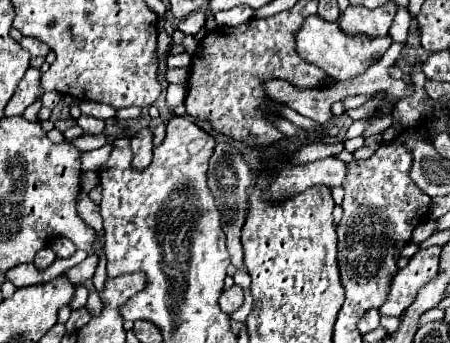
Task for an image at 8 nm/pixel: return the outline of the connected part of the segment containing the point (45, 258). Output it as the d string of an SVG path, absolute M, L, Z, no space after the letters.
M43 248L43 250L39 250L39 254L35 256L33 264L35 264L39 270L45 270L53 260L55 260L55 254L51 252L51 248Z

